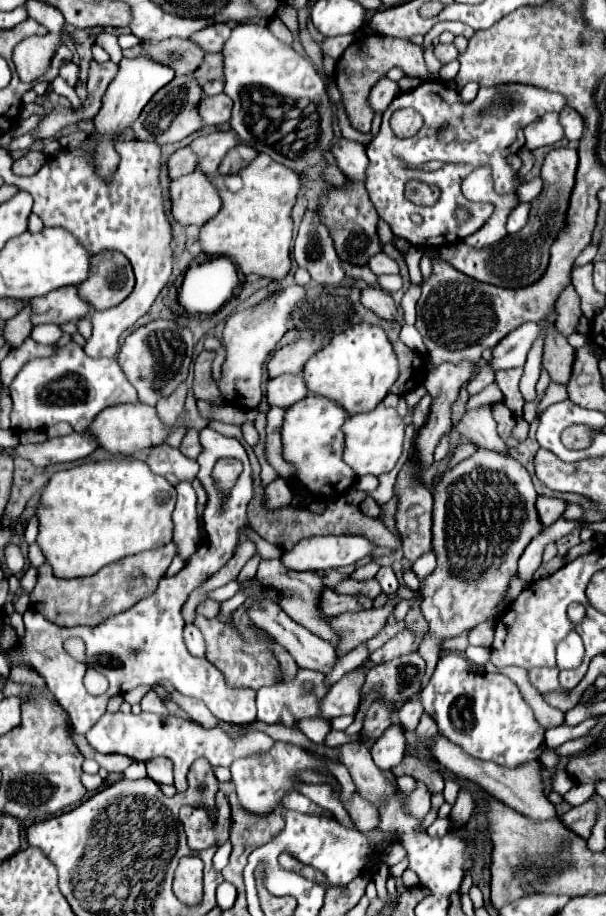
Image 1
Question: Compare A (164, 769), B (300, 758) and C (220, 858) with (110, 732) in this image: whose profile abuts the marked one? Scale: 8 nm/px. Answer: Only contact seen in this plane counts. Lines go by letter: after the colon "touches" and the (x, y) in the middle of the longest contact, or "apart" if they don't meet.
A: touches (171, 762)
B: touches (252, 754)
C: apart

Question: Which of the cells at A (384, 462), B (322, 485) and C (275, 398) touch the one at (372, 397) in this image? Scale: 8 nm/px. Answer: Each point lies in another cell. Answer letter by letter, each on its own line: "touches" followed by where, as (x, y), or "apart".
A: touches (368, 410)
B: touches (332, 399)
C: touches (306, 383)

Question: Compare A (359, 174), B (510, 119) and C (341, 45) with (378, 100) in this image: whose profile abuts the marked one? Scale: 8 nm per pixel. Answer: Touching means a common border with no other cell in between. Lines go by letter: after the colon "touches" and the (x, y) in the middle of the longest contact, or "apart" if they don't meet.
A: apart
B: touches (391, 102)
C: apart

